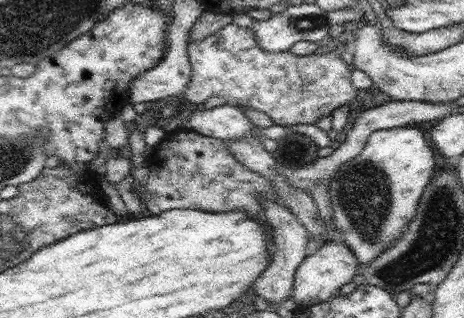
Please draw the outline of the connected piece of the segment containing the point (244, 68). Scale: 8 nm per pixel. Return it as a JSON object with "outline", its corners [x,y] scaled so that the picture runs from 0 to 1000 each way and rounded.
{"outline":[[[498,69],[438,126],[407,129],[403,151],[414,230],[397,305],[425,330],[442,327],[459,302],[474,302],[494,333],[528,333],[560,346],[584,368],[593,393],[627,396],[681,390],[694,365],[716,358],[724,340],[752,327],[769,296],[769,277],[759,267],[756,252],[761,211],[744,198],[735,179],[748,154],[744,142],[705,167],[657,176],[636,173],[623,157],[575,164],[560,148],[537,85],[515,85]]]}

